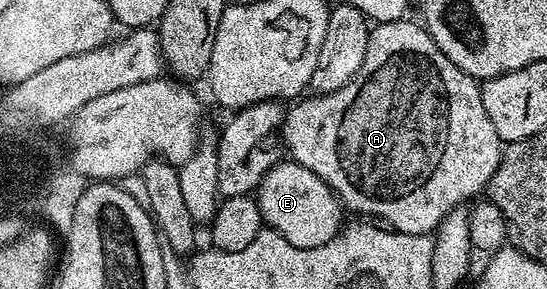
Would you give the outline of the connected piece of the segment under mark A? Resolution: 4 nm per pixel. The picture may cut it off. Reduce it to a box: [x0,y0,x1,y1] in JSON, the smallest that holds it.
[281,18,501,236]

